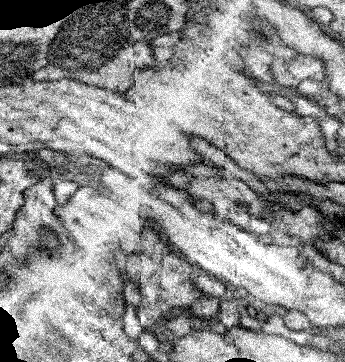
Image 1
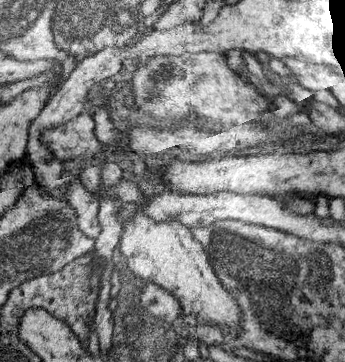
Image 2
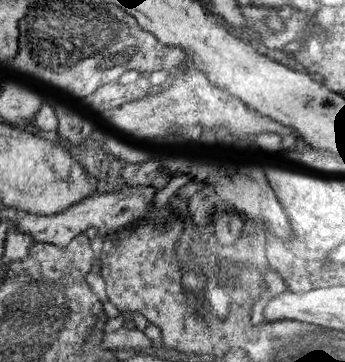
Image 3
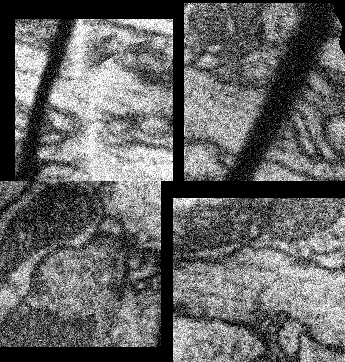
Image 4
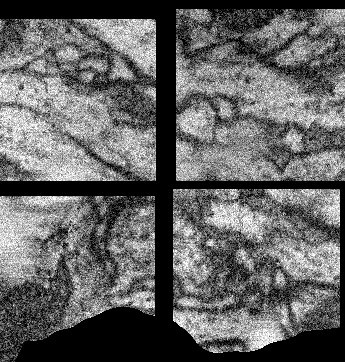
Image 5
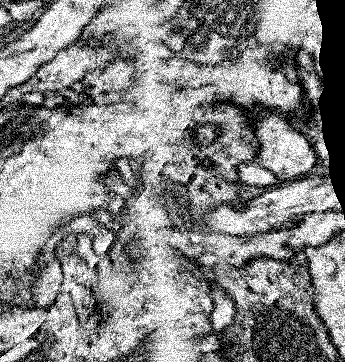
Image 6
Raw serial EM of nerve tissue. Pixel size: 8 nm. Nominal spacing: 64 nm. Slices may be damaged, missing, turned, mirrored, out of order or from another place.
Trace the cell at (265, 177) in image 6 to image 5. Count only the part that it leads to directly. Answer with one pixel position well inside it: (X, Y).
(223, 133)

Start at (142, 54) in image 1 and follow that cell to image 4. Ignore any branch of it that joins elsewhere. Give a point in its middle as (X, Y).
(338, 260)

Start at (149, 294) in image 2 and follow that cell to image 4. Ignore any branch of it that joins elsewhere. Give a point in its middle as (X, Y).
(60, 122)

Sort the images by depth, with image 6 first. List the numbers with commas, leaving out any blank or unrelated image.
6, 3, 5, 1, 4, 2

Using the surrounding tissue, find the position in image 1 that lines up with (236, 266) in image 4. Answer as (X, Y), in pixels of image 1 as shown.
(28, 97)

